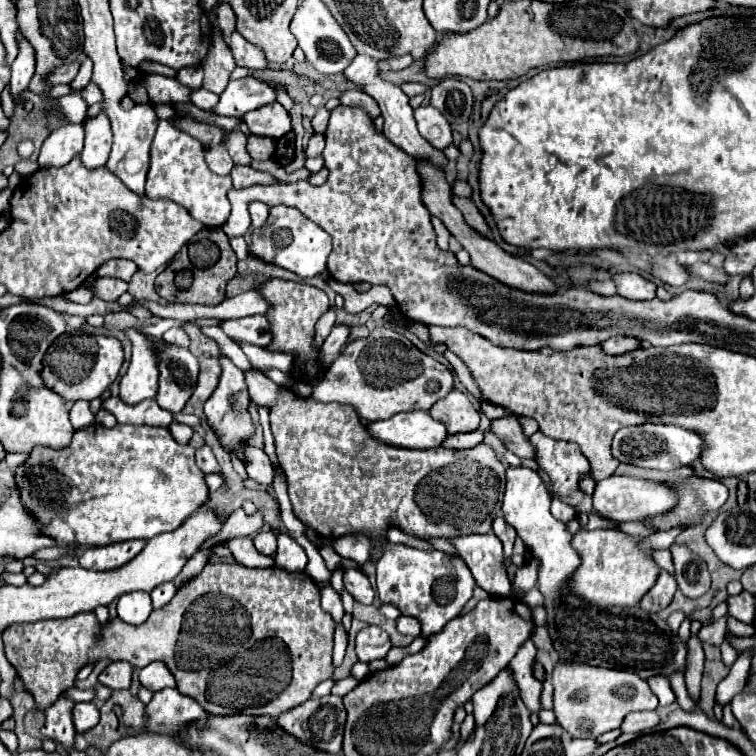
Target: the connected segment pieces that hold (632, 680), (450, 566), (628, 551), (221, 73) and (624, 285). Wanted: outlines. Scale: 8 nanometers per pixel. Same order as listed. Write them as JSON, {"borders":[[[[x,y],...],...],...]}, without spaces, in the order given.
{"borders":[[[[561,660],[555,664],[551,682],[555,686],[553,712],[557,716],[557,722],[575,738],[597,738],[603,732],[619,728],[629,712],[655,710],[659,706],[657,696],[651,692],[649,684],[629,670]]],[[[389,544],[383,552],[383,556],[377,560],[377,596],[379,596],[379,600],[383,604],[397,606],[401,610],[401,614],[405,614],[405,616],[417,618],[423,626],[423,634],[421,634],[423,638],[439,632],[449,620],[459,616],[463,606],[471,600],[475,586],[477,586],[477,582],[461,556],[451,556],[451,554],[435,550],[435,548],[419,550],[419,548],[411,548],[407,544]]],[[[579,530],[571,546],[581,556],[581,566],[567,580],[567,592],[579,596],[587,604],[597,604],[601,608],[607,606],[637,606],[639,600],[649,592],[655,584],[659,566],[645,556],[637,538],[627,536],[617,530]]],[[[215,32],[211,38],[209,54],[203,60],[203,70],[205,70],[203,88],[213,90],[215,94],[221,94],[223,88],[227,86],[235,66],[237,64],[235,64],[233,54],[231,54],[231,50],[223,38],[223,32]]],[[[621,272],[613,276],[617,294],[627,300],[651,300],[655,298],[655,284],[635,272]]]]}

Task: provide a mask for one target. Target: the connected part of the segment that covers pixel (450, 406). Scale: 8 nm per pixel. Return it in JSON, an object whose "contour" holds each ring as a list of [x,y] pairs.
{"contour":[[[451,390],[445,398],[441,398],[431,410],[431,416],[435,416],[437,422],[445,424],[449,434],[457,432],[473,432],[479,426],[479,414],[469,402],[469,398],[463,392]]]}

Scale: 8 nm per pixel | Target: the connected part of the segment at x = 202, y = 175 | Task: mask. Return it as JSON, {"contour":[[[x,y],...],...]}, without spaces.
{"contour":[[[160,120],[153,144],[151,144],[151,162],[147,172],[145,194],[151,200],[171,200],[199,220],[207,228],[221,228],[227,222],[231,204],[227,192],[233,188],[231,176],[215,174],[205,162],[205,146],[189,136],[187,132],[175,128],[167,120]]]}

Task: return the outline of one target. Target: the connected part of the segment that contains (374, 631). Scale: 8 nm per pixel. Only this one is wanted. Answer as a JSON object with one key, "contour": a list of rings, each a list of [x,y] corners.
{"contour":[[[367,626],[363,628],[355,638],[355,652],[361,662],[373,662],[381,660],[389,652],[389,636],[379,626]]]}

